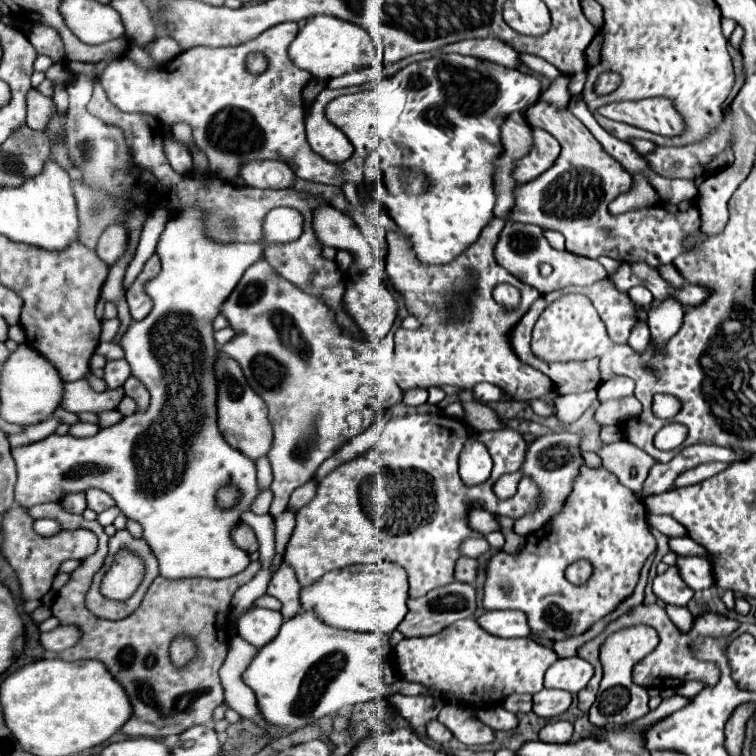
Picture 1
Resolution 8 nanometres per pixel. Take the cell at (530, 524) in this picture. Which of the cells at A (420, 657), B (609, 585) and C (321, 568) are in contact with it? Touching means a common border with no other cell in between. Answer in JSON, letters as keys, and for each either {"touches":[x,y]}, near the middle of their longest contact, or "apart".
{"A":"apart","B":{"touches":[561,508]},"C":{"touches":[542,498]}}

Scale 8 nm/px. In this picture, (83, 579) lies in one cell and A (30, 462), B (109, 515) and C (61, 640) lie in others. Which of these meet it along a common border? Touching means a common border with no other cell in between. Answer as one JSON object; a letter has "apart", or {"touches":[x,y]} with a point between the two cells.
{"A":{"touches":[203,576]},"B":{"touches":[99,523]},"C":{"touches":[79,638]}}

